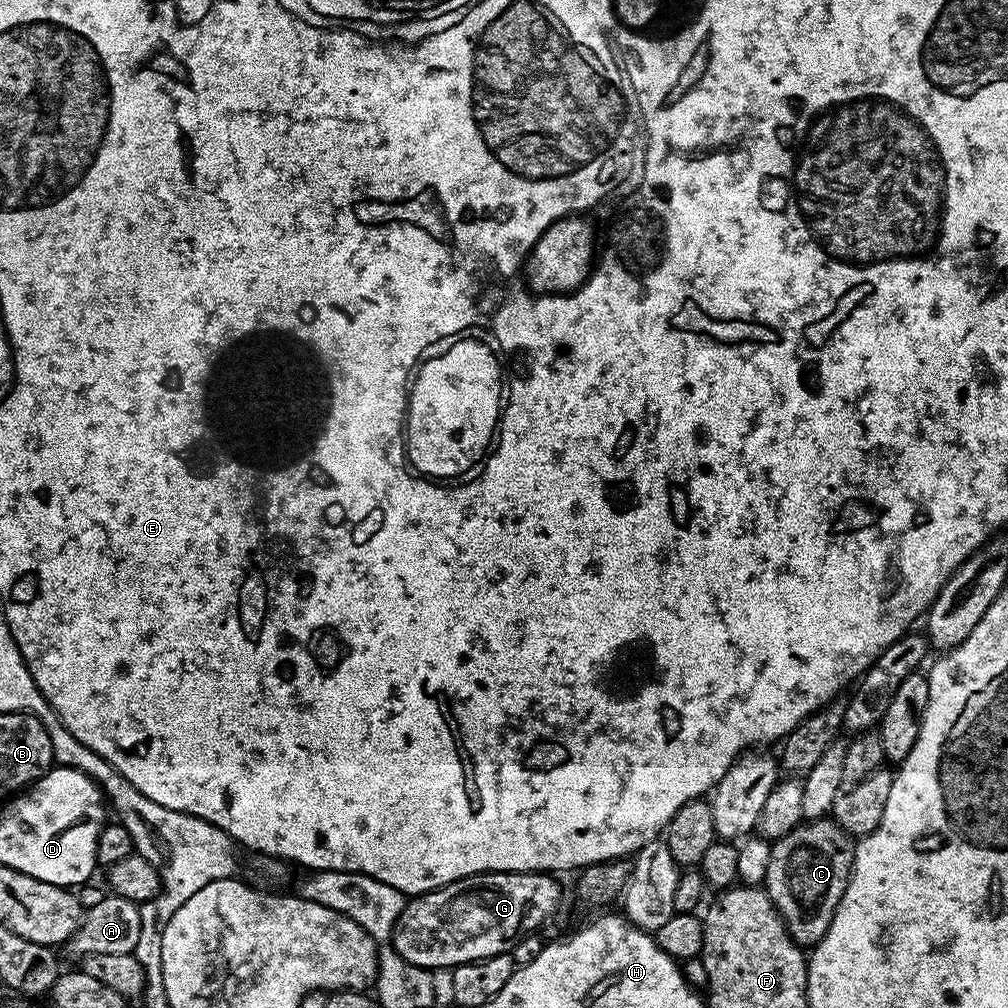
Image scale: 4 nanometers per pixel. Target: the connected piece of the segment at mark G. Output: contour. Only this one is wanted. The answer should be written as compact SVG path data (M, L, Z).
M483 872L450 882L433 892L422 892L405 903L392 928L391 947L406 962L429 970L451 970L466 962L511 953L512 945L523 936L535 933L539 924L546 923L555 914L560 904L560 884L556 880L559 879L555 875L542 872Z

